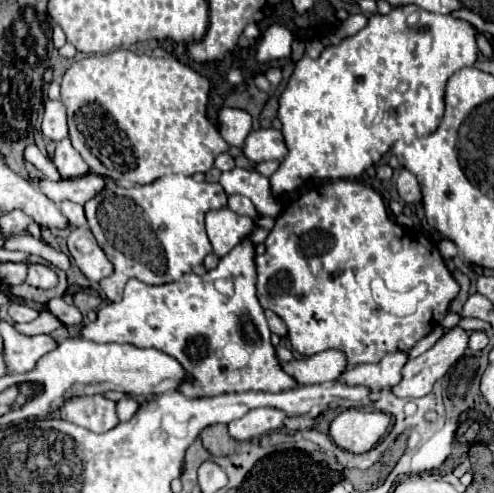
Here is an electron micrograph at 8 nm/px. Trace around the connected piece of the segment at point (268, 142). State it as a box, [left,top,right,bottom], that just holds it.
[244,128,288,162]

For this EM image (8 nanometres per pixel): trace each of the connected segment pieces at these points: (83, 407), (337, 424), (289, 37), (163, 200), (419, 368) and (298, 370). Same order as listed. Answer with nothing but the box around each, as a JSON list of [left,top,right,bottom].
[[60,394,120,432],[328,408,392,454],[256,24,294,62],[86,174,226,302],[392,326,468,396],[282,350,346,386]]

